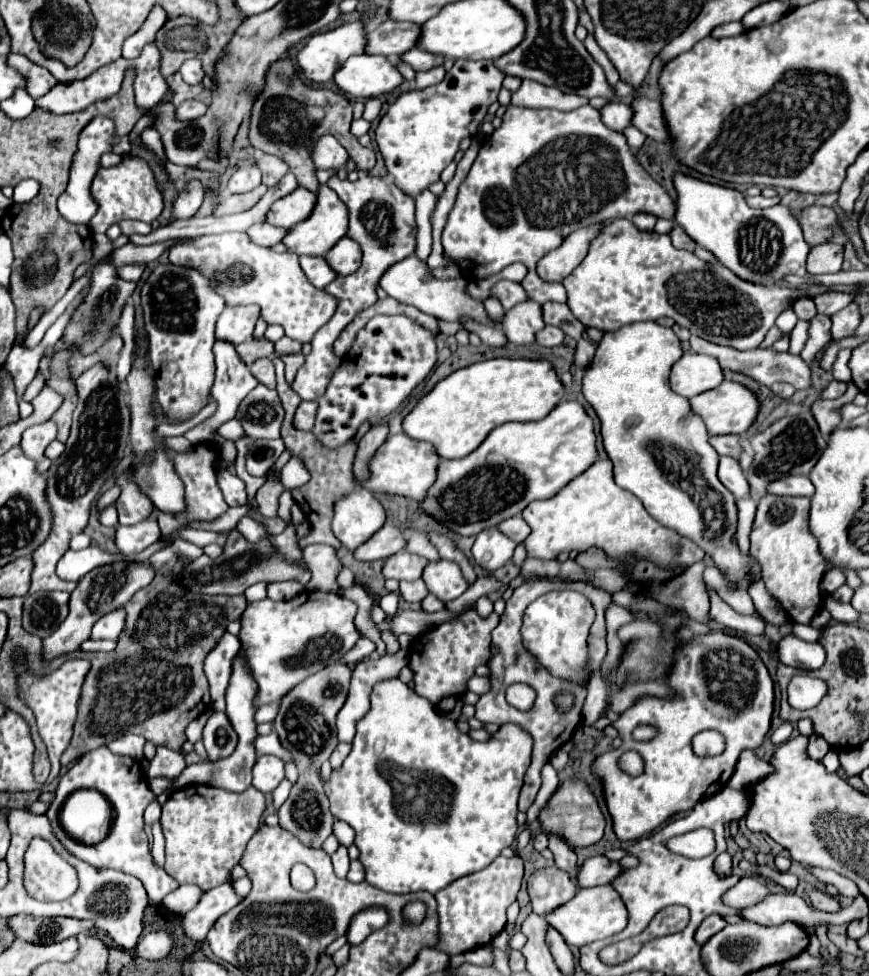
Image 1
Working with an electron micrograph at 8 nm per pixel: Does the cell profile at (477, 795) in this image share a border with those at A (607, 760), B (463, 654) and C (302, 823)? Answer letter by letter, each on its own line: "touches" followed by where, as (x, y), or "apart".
A: apart
B: touches (423, 696)
C: touches (325, 794)

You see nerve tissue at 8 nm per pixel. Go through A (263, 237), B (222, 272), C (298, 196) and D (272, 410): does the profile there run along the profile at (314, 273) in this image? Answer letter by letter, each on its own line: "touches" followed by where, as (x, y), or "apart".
A: apart
B: touches (306, 276)
C: apart
D: apart

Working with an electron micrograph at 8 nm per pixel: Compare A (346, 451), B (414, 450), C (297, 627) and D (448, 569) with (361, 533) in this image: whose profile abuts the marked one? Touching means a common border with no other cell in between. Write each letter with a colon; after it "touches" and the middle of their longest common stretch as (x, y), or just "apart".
A: touches (333, 515)
B: touches (368, 489)
C: apart
D: apart

